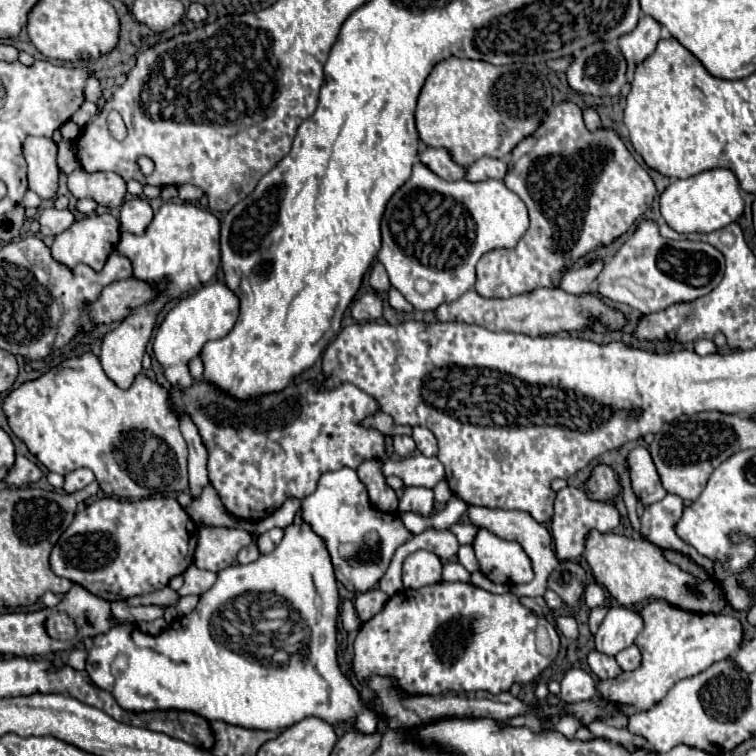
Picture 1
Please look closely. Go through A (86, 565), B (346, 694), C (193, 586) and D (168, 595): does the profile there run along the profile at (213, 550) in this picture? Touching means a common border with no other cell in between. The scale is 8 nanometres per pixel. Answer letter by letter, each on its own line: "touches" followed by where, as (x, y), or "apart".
A: touches (195, 545)
B: touches (225, 567)
C: touches (204, 569)
D: apart

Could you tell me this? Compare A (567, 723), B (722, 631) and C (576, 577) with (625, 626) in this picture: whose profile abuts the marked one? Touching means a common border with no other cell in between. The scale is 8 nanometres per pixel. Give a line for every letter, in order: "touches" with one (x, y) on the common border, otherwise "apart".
A: apart
B: touches (643, 625)
C: apart

